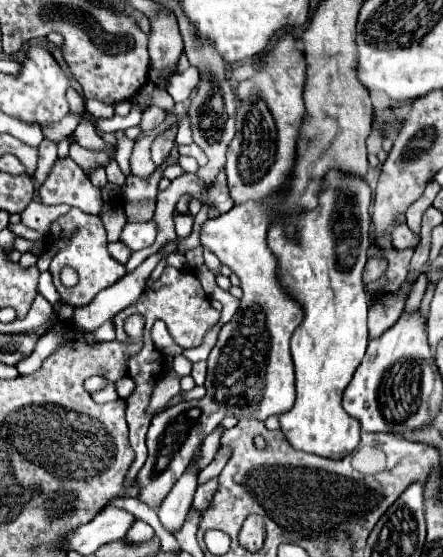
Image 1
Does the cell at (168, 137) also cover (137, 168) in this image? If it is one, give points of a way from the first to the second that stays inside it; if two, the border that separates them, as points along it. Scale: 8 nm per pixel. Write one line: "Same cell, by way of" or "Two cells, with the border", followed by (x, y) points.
Two cells, with the border (156, 135), (156, 139), (152, 142), (150, 148), (152, 160), (154, 161), (154, 164), (156, 164), (156, 166)

